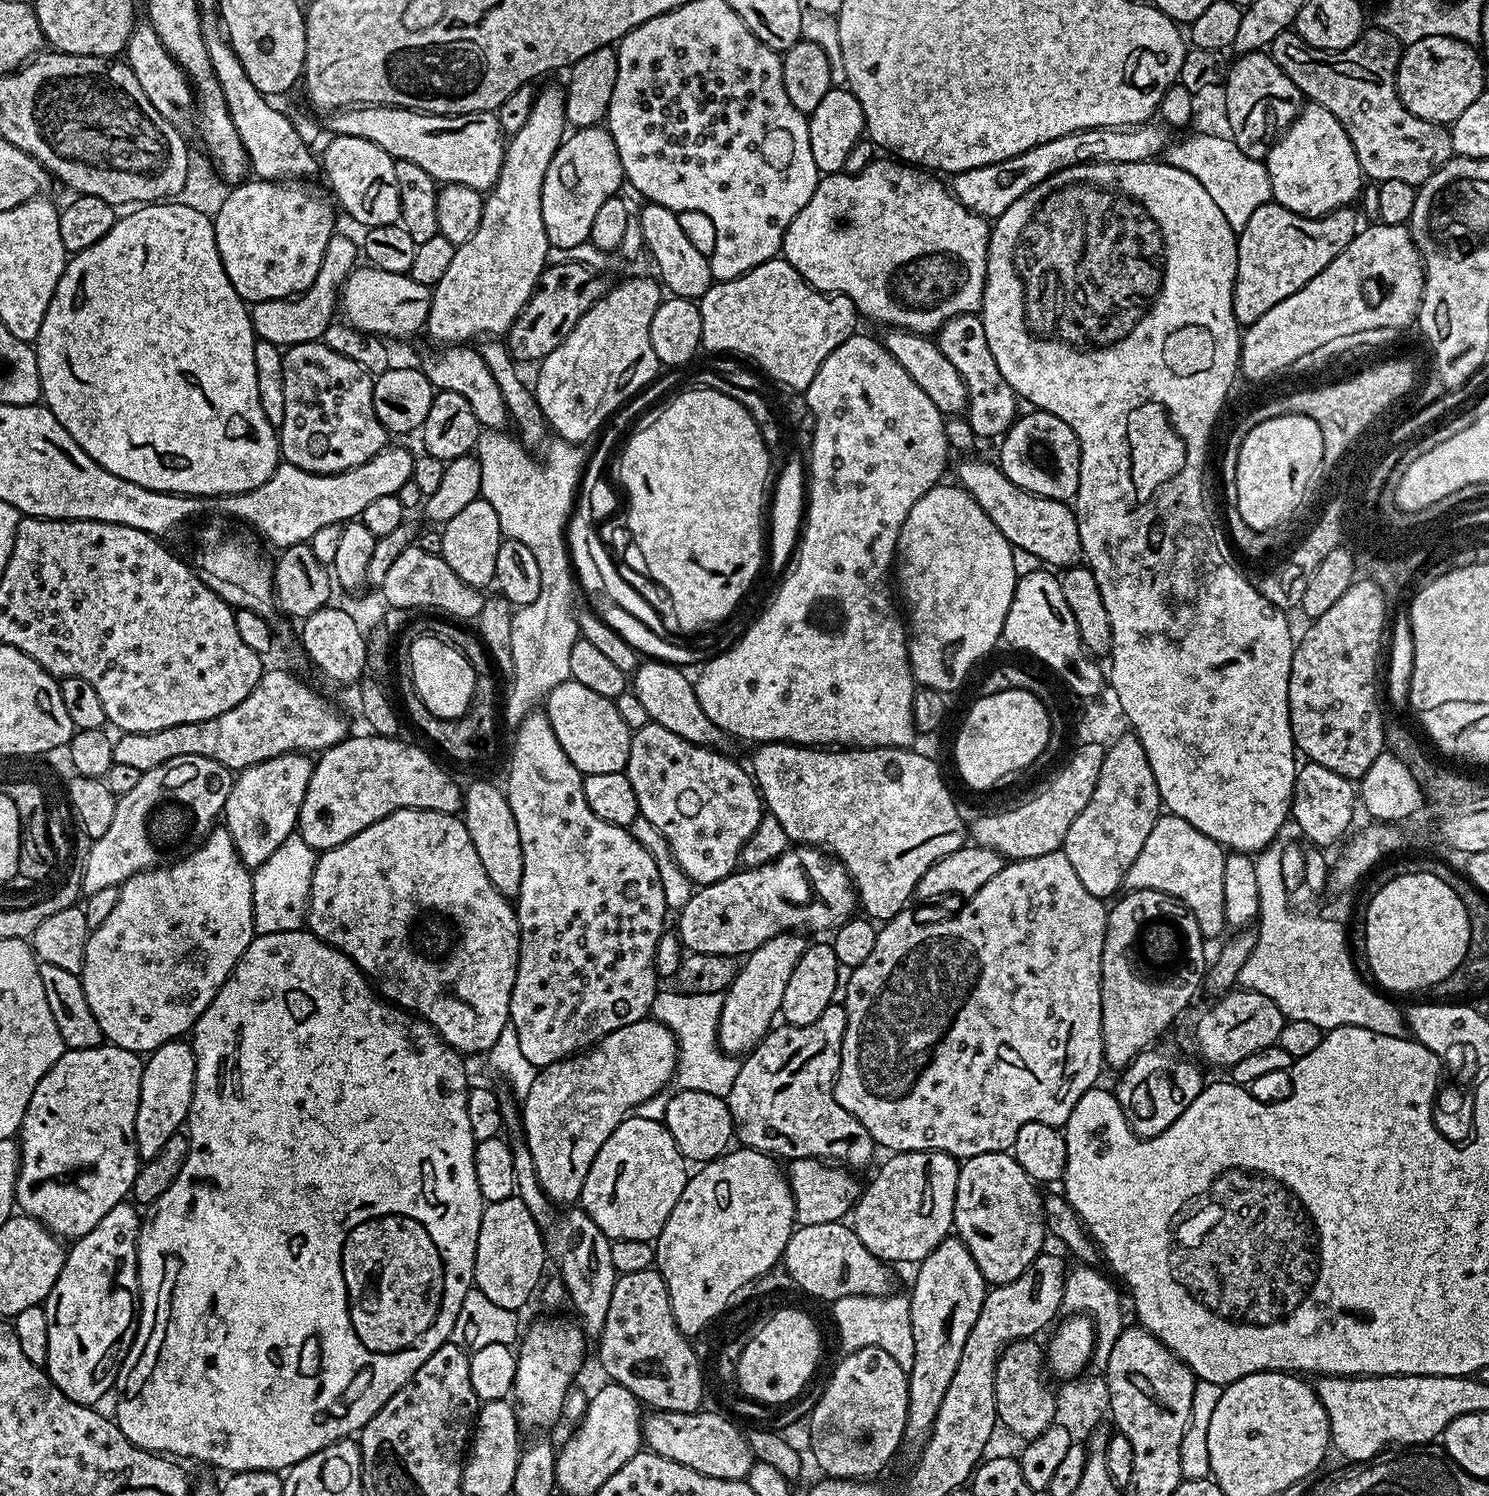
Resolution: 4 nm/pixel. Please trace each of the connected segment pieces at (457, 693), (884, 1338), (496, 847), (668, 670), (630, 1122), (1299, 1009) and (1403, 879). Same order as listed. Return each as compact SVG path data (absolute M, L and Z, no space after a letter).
M429 634L417 637L410 646L409 670L412 675L413 688L418 698L422 700L426 708L438 717L439 720L456 720L468 710L472 695L475 692L477 669L472 669L472 664L452 644L439 640L439 635Z
M843 1296L831 1305L836 1328L845 1349L881 1348L905 1370L914 1366L914 1334L910 1330L909 1297L896 1296Z
M476 780L462 792L462 819L474 842L474 851L486 870L486 878L494 882L494 890L515 898L522 886L522 842L518 838L518 822L510 810L505 789L488 780Z
M648 658L636 668L630 680L630 688L638 701L642 702L651 723L666 726L666 730L678 734L678 738L686 738L686 742L694 742L703 748L719 749L720 743L726 740L726 734L718 726L714 726L710 718L706 718L702 702L698 702L696 697L693 677L688 677L684 672L687 671L683 667L673 663Z
M629 1115L616 1127L614 1134L602 1142L594 1162L590 1162L590 1170L586 1174L586 1182L582 1182L579 1207L608 1235L609 1240L647 1240L655 1241L660 1235L662 1226L666 1226L666 1218L670 1218L670 1210L674 1210L674 1202L682 1198L682 1190L690 1175L689 1165L678 1150L670 1130L659 1119L651 1120L648 1116Z
M1264 906L1260 909L1254 931L1256 945L1240 971L1238 984L1241 989L1266 994L1266 998L1274 1001L1278 1010L1282 1010L1282 1014L1288 1020L1314 1022L1314 1026L1325 1030L1358 1026L1387 1036L1405 1035L1404 1012L1396 1009L1387 1000L1389 997L1377 991L1357 972L1356 965L1352 963L1350 940L1349 937L1344 937L1345 925L1326 921L1319 914L1299 916L1292 908L1284 908L1280 913L1276 913L1274 909Z
M1407 872L1381 884L1384 885L1373 894L1368 909L1362 912L1362 938L1366 942L1371 979L1381 989L1389 988L1384 989L1389 993L1431 989L1449 976L1466 954L1470 942L1466 906L1462 906L1462 898L1442 878L1429 872Z

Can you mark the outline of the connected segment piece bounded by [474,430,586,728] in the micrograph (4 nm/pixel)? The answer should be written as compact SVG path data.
M504 430L481 431L474 449L474 455L480 462L480 496L490 506L494 506L494 514L498 514L498 526L507 539L523 542L534 553L538 562L538 570L542 573L542 590L538 590L538 598L534 602L519 605L513 611L514 630L510 630L510 646L514 654L514 666L511 670L512 684L505 704L502 704L502 720L517 728L525 718L535 711L540 700L543 701L549 692L562 682L572 678L570 674L570 650L580 635L580 627L576 625L577 609L572 608L572 586L574 588L574 571L569 556L569 544L566 529L574 511L574 501L578 495L578 485L582 479L582 469L586 464L584 448L569 444L567 440L553 439L547 445L548 465L543 468L535 464L530 453L523 448L515 435L507 436Z

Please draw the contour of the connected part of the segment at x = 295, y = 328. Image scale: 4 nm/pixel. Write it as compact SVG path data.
M342 232L333 233L327 243L326 253L323 255L318 275L307 291L293 298L267 300L251 307L249 316L252 320L253 332L259 339L281 348L323 339L326 328L336 318L343 284L357 265L359 256L360 246L357 241L355 243Z

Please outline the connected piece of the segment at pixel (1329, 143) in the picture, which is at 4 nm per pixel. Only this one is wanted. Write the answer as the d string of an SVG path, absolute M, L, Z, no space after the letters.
M1311 102L1301 107L1296 121L1273 143L1266 163L1272 200L1303 216L1325 216L1339 208L1355 205L1360 187L1366 184L1358 154L1354 154L1354 146L1338 118L1320 104Z

